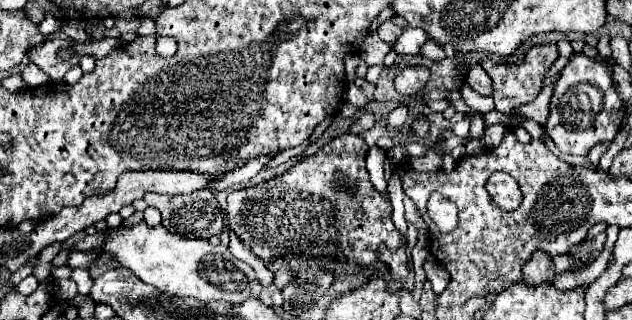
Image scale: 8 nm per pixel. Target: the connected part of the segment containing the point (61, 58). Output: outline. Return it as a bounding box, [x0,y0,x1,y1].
[28,38,121,80]

